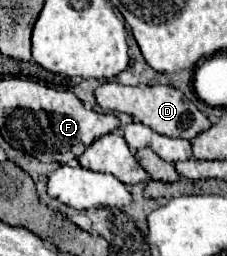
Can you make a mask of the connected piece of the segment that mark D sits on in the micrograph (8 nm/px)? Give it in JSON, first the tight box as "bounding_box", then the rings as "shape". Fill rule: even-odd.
{"bounding_box":[95,82,211,140],"shape":[[[105,82],[95,90],[95,98],[97,98],[97,104],[105,112],[131,114],[133,118],[137,118],[145,126],[153,128],[155,132],[159,132],[163,136],[171,136],[171,138],[191,140],[197,134],[209,130],[209,126],[211,126],[209,118],[205,114],[201,114],[199,108],[183,96],[183,92],[179,92],[171,86],[161,86],[161,84],[157,84],[157,86],[125,86],[119,82]]]}

